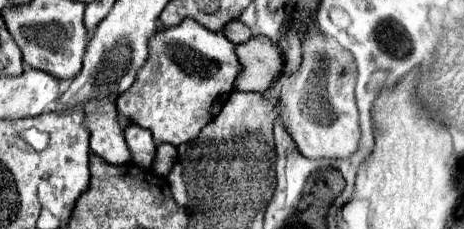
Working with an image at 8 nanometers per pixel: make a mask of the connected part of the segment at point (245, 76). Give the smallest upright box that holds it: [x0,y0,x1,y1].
[235,37,283,93]

